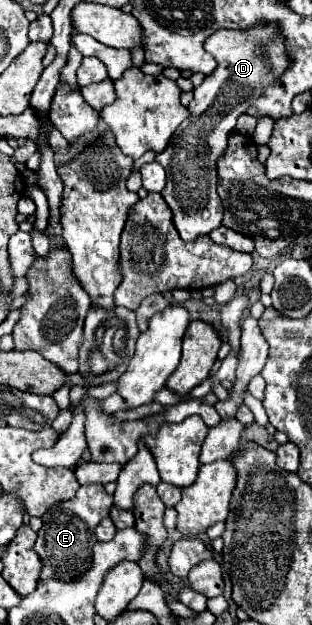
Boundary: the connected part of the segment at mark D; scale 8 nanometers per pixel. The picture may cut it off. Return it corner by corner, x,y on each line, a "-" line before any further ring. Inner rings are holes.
256,23
252,29
242,31
220,29
208,37
204,47
216,57
218,67
204,79
202,85
194,87
194,99
188,105
192,117
182,121
166,151
156,155
156,161
168,173
162,197
172,209
174,227
184,241
194,241
196,237
208,235
212,229
220,227
222,203
216,193
216,161
226,149
226,141
234,131
236,119
252,107
252,101
264,91
264,85
272,85
272,81
276,81
276,77
280,77
280,73
288,67
284,37
276,33
276,25

